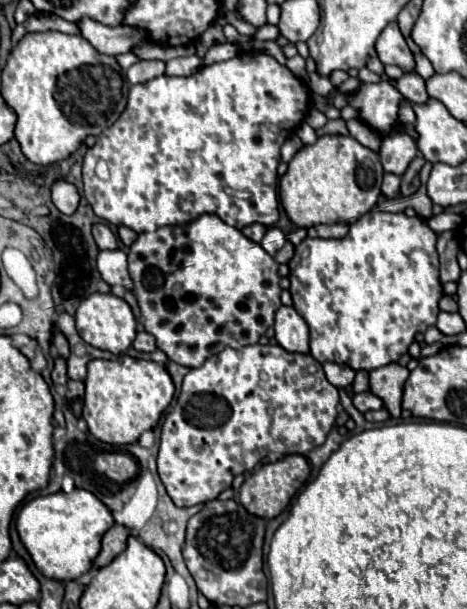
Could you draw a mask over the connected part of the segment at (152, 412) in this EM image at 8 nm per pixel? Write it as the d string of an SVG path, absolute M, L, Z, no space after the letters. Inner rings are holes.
M125 356L123 360L89 360L85 378L83 418L89 432L107 444L133 444L141 432L151 430L171 404L175 384L163 364Z

